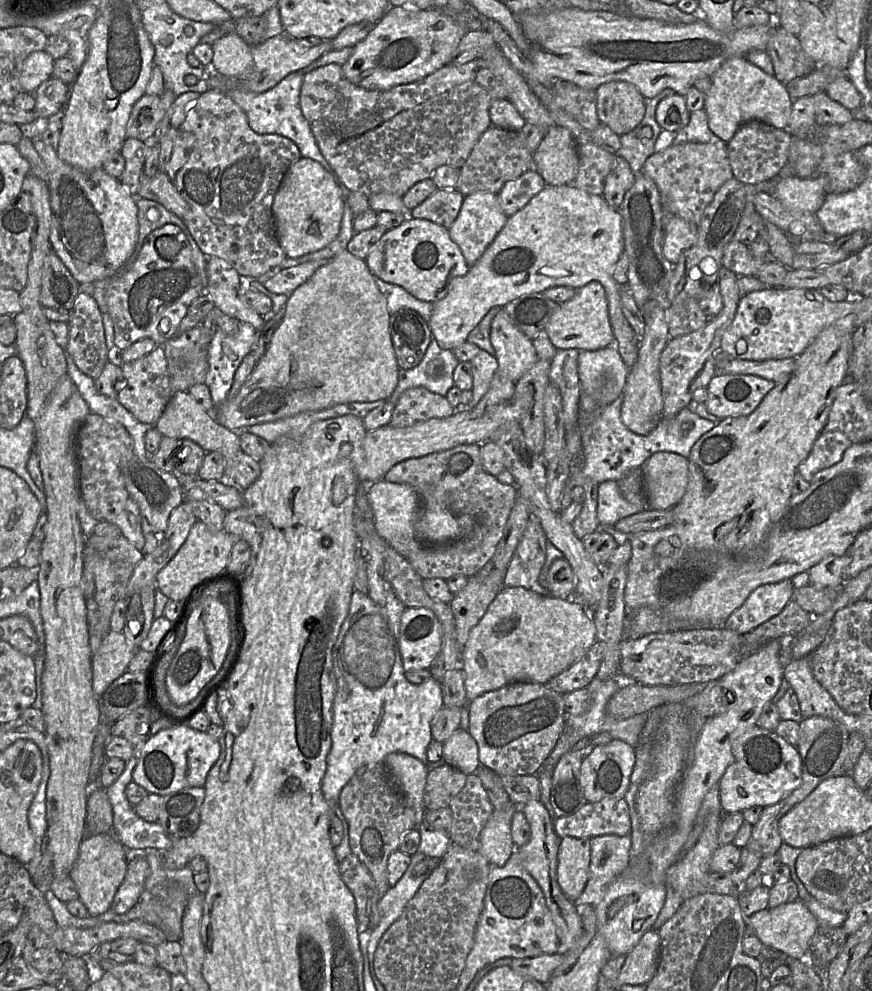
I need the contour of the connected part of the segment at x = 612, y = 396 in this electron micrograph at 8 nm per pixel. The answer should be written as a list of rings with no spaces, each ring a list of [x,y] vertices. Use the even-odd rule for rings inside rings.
[[[614,345],[596,350],[579,350],[578,375],[580,391],[591,395],[601,405],[613,403],[623,394],[630,368],[626,366]]]

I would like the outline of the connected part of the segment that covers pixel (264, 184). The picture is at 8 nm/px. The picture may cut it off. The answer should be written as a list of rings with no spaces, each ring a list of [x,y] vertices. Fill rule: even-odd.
[[[208,90],[202,94],[186,113],[186,118],[178,128],[171,158],[166,167],[166,173],[178,193],[186,201],[189,211],[183,221],[188,227],[193,239],[201,252],[206,256],[219,257],[228,262],[241,276],[258,278],[277,267],[285,258],[275,230],[272,205],[274,196],[288,168],[301,158],[297,145],[290,139],[278,134],[257,134],[249,126],[246,113],[226,94],[218,90]]]

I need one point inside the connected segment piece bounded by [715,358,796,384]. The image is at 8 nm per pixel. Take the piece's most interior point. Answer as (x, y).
(777, 371)

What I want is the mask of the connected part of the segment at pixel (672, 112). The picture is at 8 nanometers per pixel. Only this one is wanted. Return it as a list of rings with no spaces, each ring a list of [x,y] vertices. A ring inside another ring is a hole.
[[[674,94],[663,99],[656,109],[656,121],[664,130],[678,132],[690,120],[691,112],[687,109],[684,95]]]

